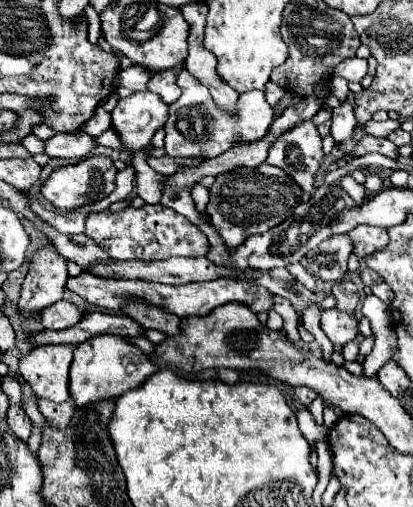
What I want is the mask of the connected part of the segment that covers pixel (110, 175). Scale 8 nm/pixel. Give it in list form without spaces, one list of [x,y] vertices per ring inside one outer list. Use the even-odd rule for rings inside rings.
[[[94,155],[88,159],[78,161],[76,165],[64,165],[60,169],[54,169],[50,177],[44,181],[40,193],[56,207],[62,211],[78,209],[84,205],[90,205],[94,201],[100,201],[108,197],[116,189],[116,173],[118,169],[114,167],[112,159],[106,155]]]

